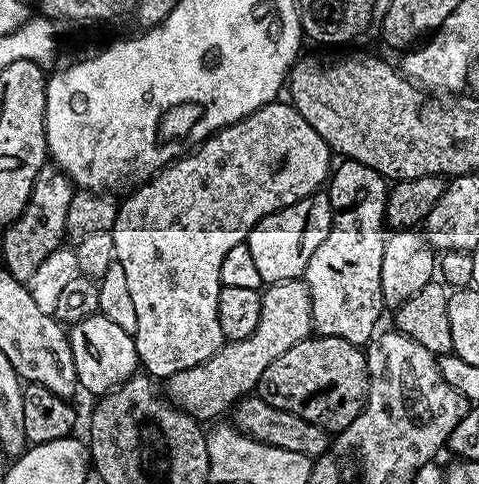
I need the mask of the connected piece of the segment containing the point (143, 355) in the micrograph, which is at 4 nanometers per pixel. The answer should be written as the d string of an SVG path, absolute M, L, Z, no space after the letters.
M282 100L269 102L267 106L262 106L256 112L249 114L241 122L233 122L223 130L218 130L206 141L201 142L199 146L194 147L189 154L183 154L181 158L159 170L153 178L143 181L142 186L135 194L130 194L126 199L121 199L118 215L114 221L114 256L124 268L124 276L128 280L128 289L132 295L132 301L136 308L136 332L134 333L134 343L138 353L138 361L141 369L149 377L155 380L165 380L170 378L176 372L184 372L184 368L196 368L208 356L212 356L223 344L220 324L218 323L218 313L216 312L216 300L220 296L223 285L220 280L220 264L224 264L224 256L228 256L231 248L236 248L236 244L245 242L246 237L250 235L250 230L262 218L269 214L274 214L277 210L282 210L285 206L296 204L302 198L307 198L309 194L317 194L327 185L328 179L332 173L332 151L328 143L300 116L300 112L293 106Z

